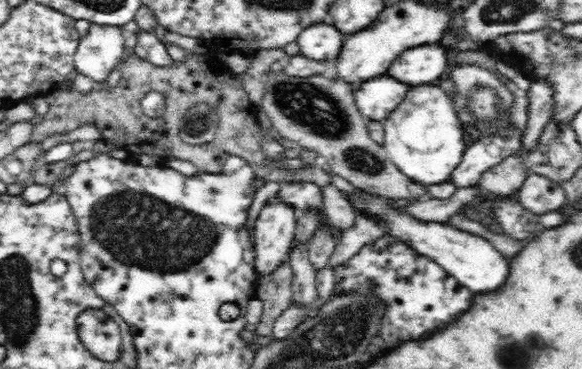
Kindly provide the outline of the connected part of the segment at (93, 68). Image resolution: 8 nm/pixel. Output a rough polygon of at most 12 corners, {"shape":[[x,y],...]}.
{"shape":[[92,23],[75,69],[106,81],[127,53],[115,24]]}

